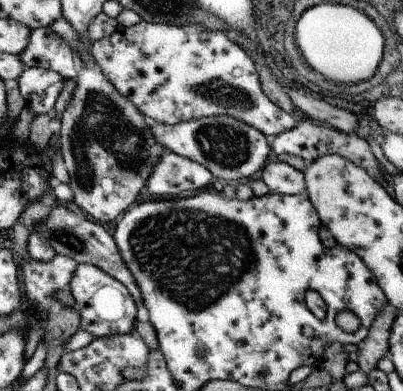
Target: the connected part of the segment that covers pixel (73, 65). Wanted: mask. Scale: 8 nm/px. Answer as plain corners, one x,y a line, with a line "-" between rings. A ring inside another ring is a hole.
48,27
31,29
26,50
21,52
22,62
27,68
53,69
65,80
76,79
80,69
74,50

